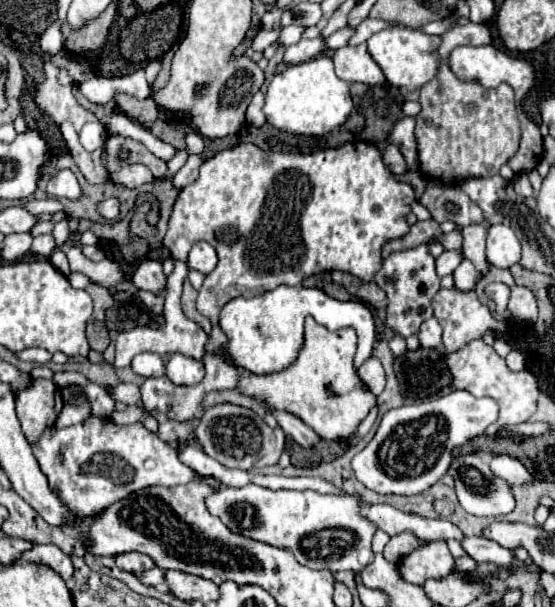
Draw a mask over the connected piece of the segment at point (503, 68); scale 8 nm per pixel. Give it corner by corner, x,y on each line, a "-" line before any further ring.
457,46
449,56
449,66
459,80
479,82
485,88
497,88
503,82
509,84
515,90
515,102
523,100
523,96
535,86
535,78
537,78
535,70
529,62
511,58
493,46

